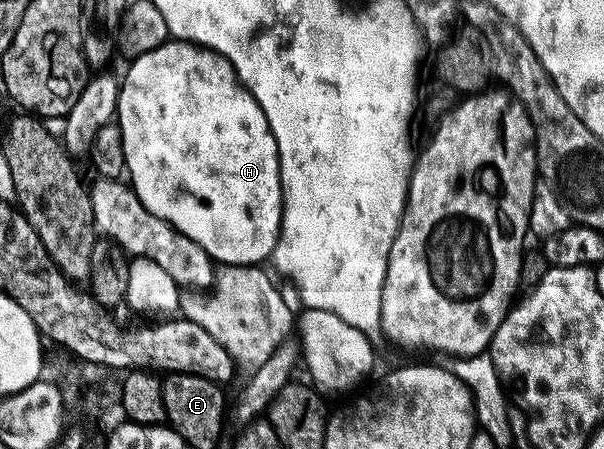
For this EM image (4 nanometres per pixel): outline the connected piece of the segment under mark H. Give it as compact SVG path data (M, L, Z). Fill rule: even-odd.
M168 39L162 45L145 51L140 57L130 62L131 66L121 77L119 86L119 106L117 122L123 140L124 163L129 184L135 190L137 199L145 203L145 207L159 222L164 221L176 229L181 235L193 239L197 247L205 250L212 262L219 265L259 265L270 258L279 238L279 228L283 218L283 192L281 191L281 175L279 174L279 152L277 139L269 127L269 119L265 119L265 111L257 103L254 95L239 79L239 74L230 60L222 57L222 52L206 45L196 45L194 41Z

